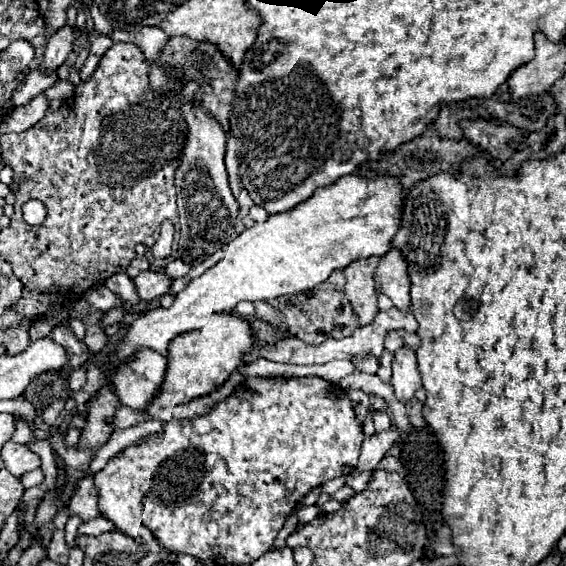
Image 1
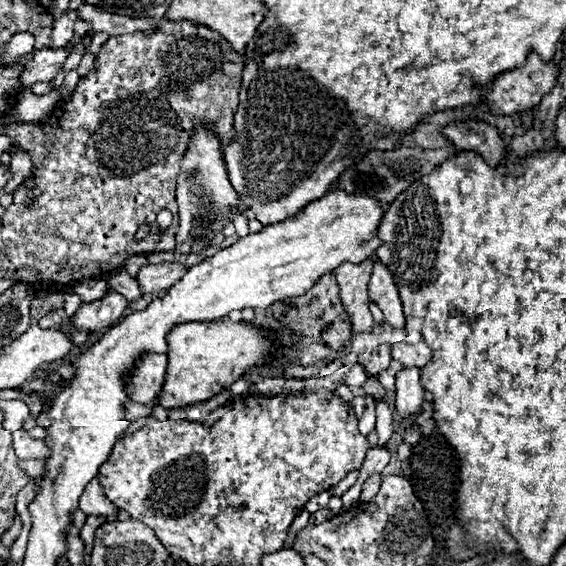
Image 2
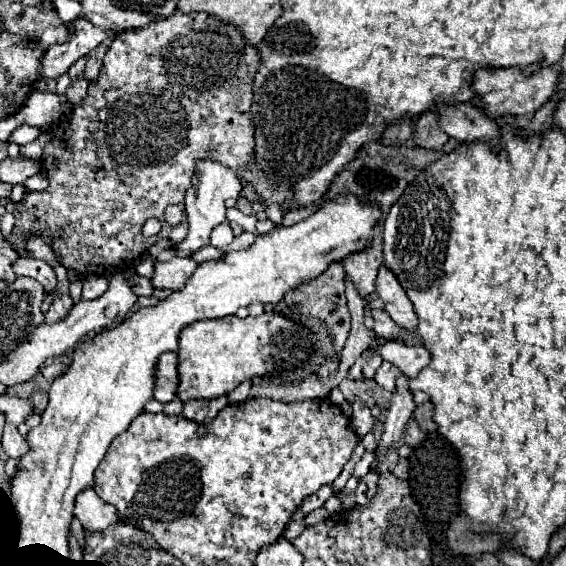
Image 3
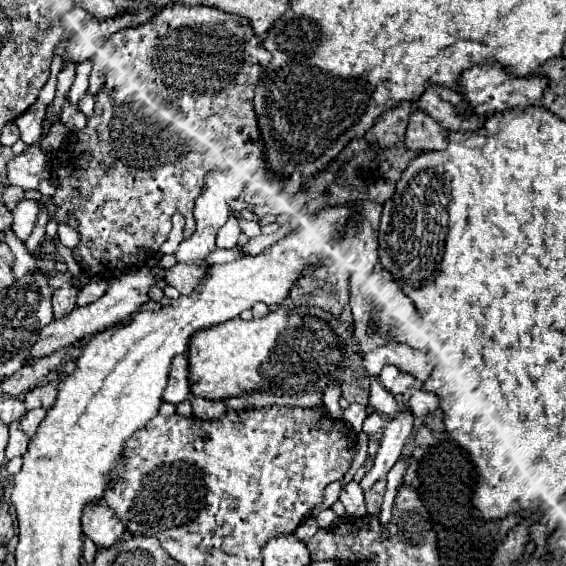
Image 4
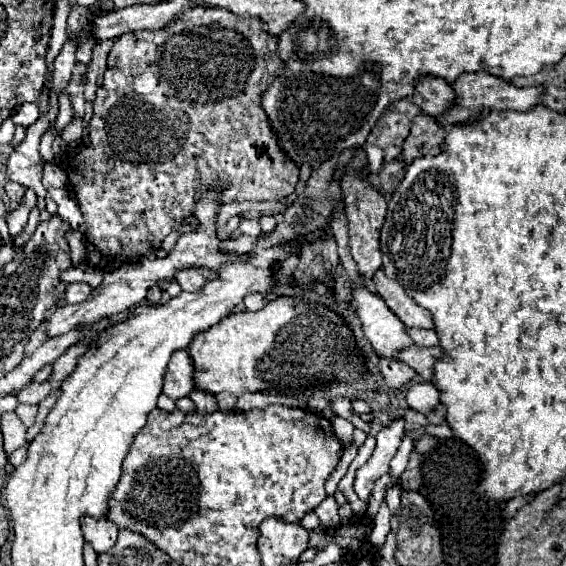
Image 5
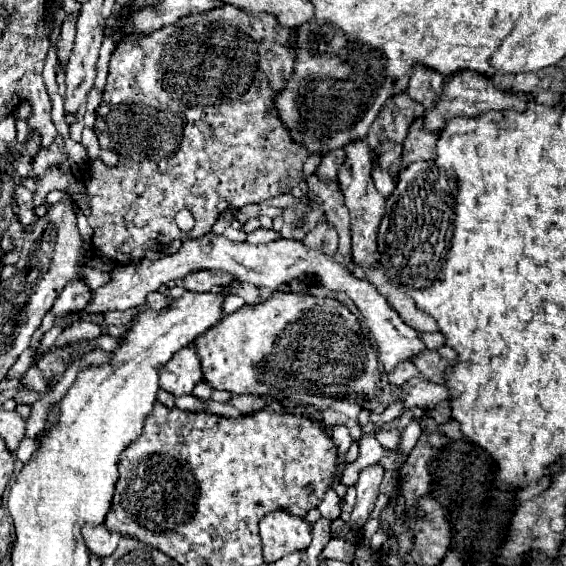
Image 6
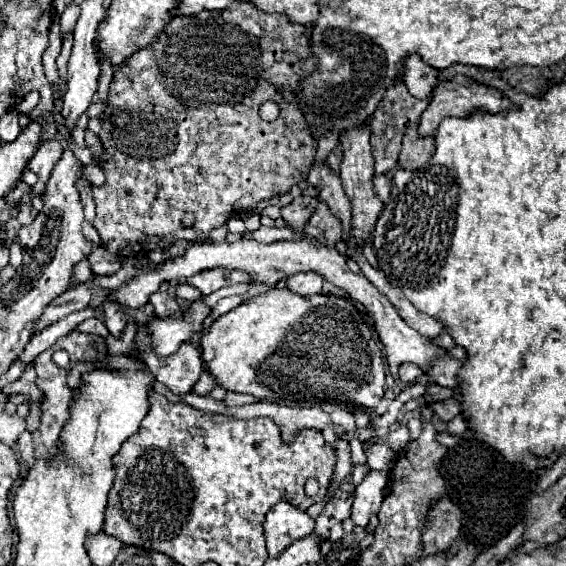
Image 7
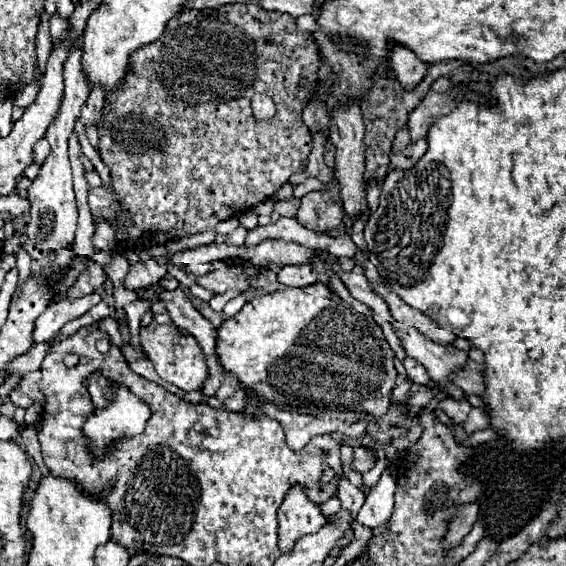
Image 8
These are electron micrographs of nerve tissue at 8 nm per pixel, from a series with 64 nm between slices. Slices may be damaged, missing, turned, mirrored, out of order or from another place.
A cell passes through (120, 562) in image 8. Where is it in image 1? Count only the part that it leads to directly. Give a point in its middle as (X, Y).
(84, 505)

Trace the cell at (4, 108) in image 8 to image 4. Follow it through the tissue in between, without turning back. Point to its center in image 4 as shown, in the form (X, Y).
(11, 133)

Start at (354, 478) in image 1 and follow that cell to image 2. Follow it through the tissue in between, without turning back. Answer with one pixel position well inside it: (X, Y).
(372, 487)

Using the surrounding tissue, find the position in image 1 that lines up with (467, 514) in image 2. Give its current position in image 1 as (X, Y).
(463, 507)

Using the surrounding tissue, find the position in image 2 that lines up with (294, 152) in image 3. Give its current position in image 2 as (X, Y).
(287, 154)

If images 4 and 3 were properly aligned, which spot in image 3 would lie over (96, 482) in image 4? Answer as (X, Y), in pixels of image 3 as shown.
(92, 478)

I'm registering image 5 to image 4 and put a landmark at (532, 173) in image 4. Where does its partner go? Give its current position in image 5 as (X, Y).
(536, 177)

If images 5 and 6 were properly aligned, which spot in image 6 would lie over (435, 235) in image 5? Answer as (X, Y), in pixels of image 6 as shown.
(435, 235)

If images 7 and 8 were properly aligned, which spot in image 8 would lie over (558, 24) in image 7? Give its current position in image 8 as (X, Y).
(550, 22)

